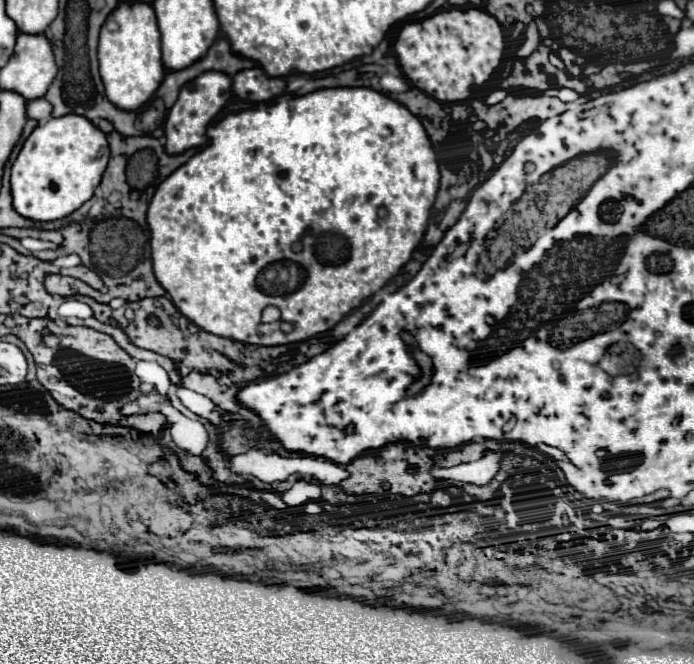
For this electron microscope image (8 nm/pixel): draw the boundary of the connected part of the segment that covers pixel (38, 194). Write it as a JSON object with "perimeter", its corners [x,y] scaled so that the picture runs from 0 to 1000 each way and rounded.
{"perimeter":[[[98,172],[52,190],[17,247],[20,316],[49,334],[86,331],[133,298],[159,238],[156,208],[127,178]]]}

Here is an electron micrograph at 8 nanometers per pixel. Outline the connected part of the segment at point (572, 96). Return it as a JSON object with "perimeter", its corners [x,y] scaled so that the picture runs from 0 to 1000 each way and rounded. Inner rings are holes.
{"perimeter":[[[793,133],[790,139],[784,139],[790,145],[798,145],[798,148],[807,148],[810,154],[824,154],[833,148],[833,139],[821,136],[821,133]]]}

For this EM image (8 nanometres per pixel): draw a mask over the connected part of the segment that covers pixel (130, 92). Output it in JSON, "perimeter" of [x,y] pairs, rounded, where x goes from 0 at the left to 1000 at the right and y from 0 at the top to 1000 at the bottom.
{"perimeter":[[[173,3],[170,15],[159,21],[144,45],[141,93],[153,148],[167,163],[193,169],[222,145],[231,123],[236,120],[239,105],[231,90],[231,45],[216,6]]]}

